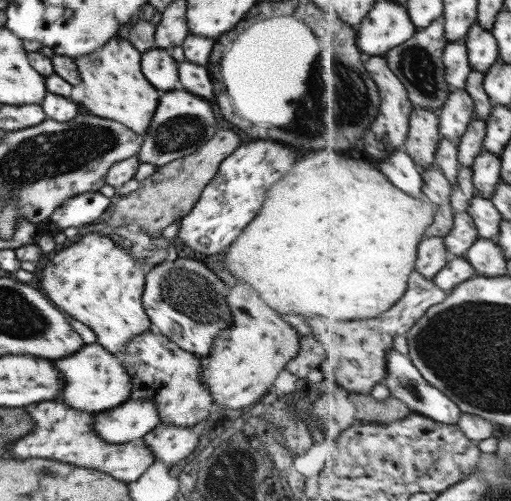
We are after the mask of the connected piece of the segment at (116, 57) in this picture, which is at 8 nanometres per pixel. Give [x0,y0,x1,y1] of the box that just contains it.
[73,34,159,136]

